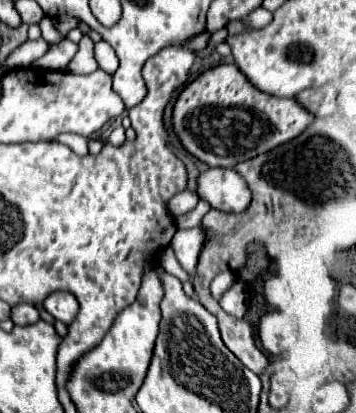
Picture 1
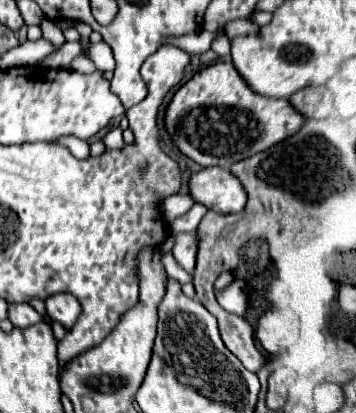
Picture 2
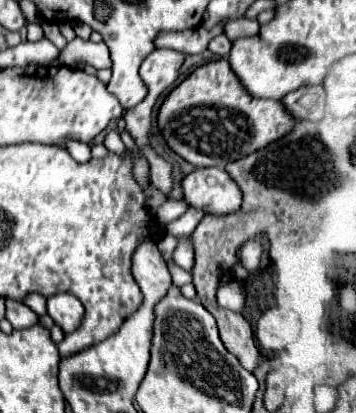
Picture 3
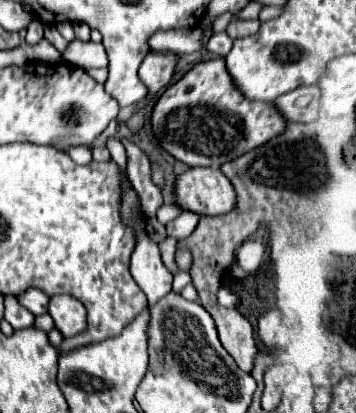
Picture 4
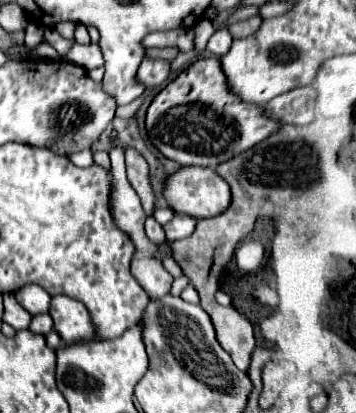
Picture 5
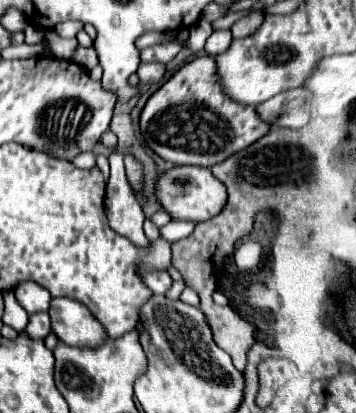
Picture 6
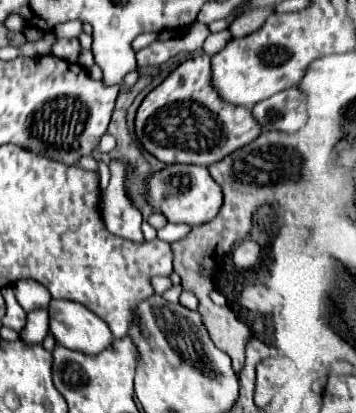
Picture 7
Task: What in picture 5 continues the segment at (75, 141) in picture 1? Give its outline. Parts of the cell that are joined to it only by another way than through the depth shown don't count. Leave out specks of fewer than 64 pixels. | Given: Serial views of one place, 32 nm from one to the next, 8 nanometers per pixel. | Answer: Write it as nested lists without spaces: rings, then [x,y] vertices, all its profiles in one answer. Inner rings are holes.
[[[82,150],[82,152],[78,152],[78,154],[72,154],[72,156],[70,156],[70,160],[72,160],[76,166],[82,166],[82,168],[92,166],[92,162],[94,162],[94,158],[92,158],[92,152],[90,152],[90,150]]]

